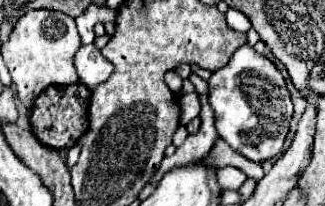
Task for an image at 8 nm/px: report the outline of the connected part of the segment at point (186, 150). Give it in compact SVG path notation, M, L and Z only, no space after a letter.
M191 74L189 80L193 82L199 98L201 98L201 128L197 134L189 134L187 140L183 142L183 146L177 148L177 152L173 156L165 156L159 170L153 175L150 183L158 183L169 168L175 168L175 166L183 166L183 164L191 164L195 160L201 160L205 158L211 148L215 146L217 142L217 136L215 136L215 126L213 126L213 110L209 108L207 104L207 82L201 80L197 74Z

